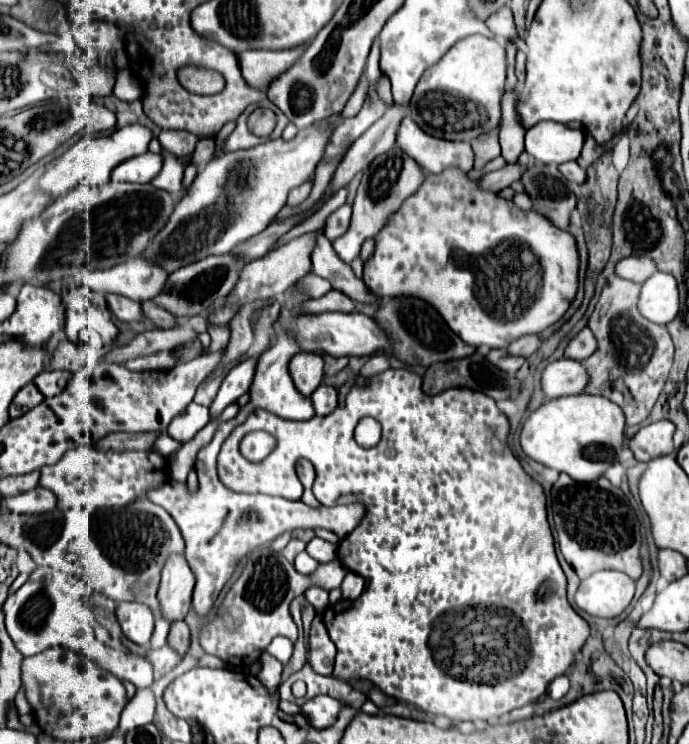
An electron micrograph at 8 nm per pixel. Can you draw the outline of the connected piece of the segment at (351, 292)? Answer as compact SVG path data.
M319 235L315 239L315 247L311 253L311 263L313 263L313 273L319 277L325 277L333 289L343 291L351 299L357 299L361 303L373 301L373 295L365 287L361 279L357 279L351 271L349 265L345 265L333 251L331 241L325 235Z

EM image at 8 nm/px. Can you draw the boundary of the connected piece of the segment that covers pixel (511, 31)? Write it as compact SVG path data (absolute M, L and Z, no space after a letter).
M509 7L493 13L493 17L487 19L487 25L495 35L501 35L503 41L515 39L515 23L513 23L513 15L511 15Z

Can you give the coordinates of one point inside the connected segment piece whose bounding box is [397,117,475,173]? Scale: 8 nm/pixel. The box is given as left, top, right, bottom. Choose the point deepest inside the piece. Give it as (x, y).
(434, 155)

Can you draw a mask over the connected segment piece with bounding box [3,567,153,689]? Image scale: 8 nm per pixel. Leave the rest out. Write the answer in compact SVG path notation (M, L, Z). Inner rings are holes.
M39 567L31 573L31 577L7 597L5 605L5 625L15 641L15 647L25 655L37 655L47 647L63 645L67 649L73 649L77 653L87 655L93 659L101 669L111 671L119 679L131 681L137 689L149 687L153 683L153 665L147 657L125 653L119 649L111 649L95 639L93 627L91 627L91 605L87 595L87 585L83 579L61 573L51 567Z

